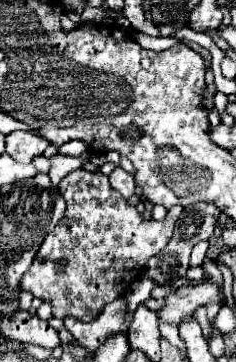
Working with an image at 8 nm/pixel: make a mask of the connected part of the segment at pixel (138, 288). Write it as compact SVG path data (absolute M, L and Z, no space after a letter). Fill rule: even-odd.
M145 276L139 277L133 285L130 285L129 291L127 291L127 295L125 295L128 303L128 313L120 332L128 333L135 309L140 303L143 303L143 301L146 301L151 296L151 291L154 286L155 283Z

